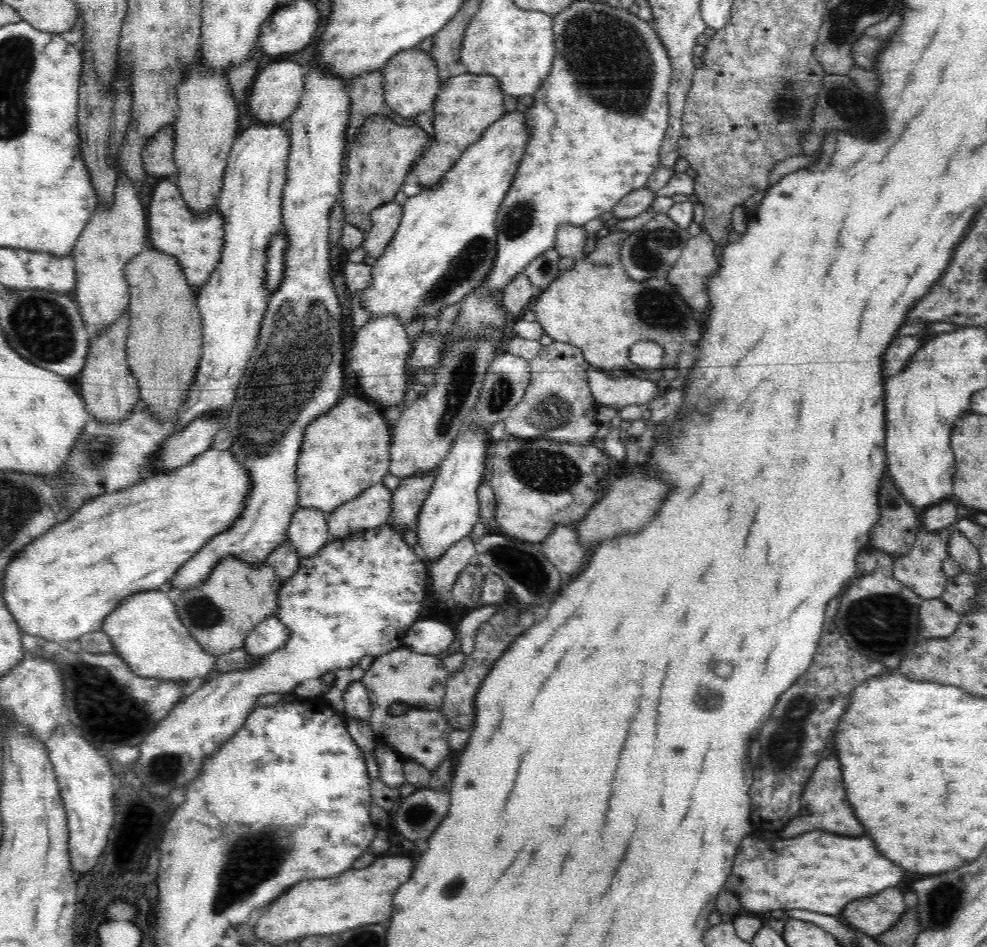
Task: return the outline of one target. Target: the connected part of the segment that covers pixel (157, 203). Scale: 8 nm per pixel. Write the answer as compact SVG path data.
M165 178L164 182L158 182L158 186L154 188L150 204L148 204L148 236L150 238L147 245L151 248L168 256L175 256L188 284L201 286L208 280L214 267L219 263L224 242L224 219L216 206L210 210L204 210L204 212L189 210L182 199L182 193L176 185L175 178Z

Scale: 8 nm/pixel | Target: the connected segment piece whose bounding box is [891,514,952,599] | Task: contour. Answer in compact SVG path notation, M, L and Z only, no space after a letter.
M920 516L920 528L916 533L916 538L913 547L910 549L907 555L891 555L893 558L893 576L898 582L901 582L904 586L911 588L917 595L920 595L924 599L936 599L942 596L944 590L946 590L948 576L943 572L942 562L949 557L948 552L948 540L950 540L951 528L944 528L940 531L928 531L923 525L922 516Z

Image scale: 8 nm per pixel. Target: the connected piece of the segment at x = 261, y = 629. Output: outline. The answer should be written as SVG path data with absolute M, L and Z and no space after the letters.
M270 616L256 624L256 628L252 628L244 649L251 655L266 656L270 652L280 650L288 642L290 633L277 616Z

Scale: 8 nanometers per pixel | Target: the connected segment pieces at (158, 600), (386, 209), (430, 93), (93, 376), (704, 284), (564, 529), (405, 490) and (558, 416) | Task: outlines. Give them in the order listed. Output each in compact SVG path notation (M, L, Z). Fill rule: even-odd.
M156 590L156 592L141 592L130 595L123 600L116 610L106 616L100 629L110 637L114 652L122 658L132 673L138 677L175 682L190 682L195 678L201 678L208 682L212 673L218 671L216 657L206 652L189 633L176 612L176 605L168 598L166 592Z
M388 202L372 210L372 226L365 233L364 242L362 242L366 254L372 258L380 258L384 254L384 248L392 242L392 236L398 230L402 214L403 208L396 202Z
M417 48L396 54L381 70L384 75L384 102L390 110L406 118L433 110L441 88L439 68L428 52Z
M128 308L102 334L90 340L88 358L80 371L80 394L92 419L108 425L126 421L139 402L140 388L127 363L126 341L130 319Z
M702 230L689 237L680 258L668 272L667 281L694 310L710 304L708 280L720 268L719 259L714 256L715 249L713 238Z
M580 522L576 525L559 525L551 536L548 536L546 540L542 540L542 546L544 550L544 555L548 557L548 560L564 574L578 574L578 569L583 570L584 565L584 555L586 552L579 545L578 539L578 526Z
M439 469L428 474L414 474L401 479L400 486L393 490L391 516L389 526L402 532L411 527L415 528L418 515L424 500L432 488Z
M554 340L542 346L538 356L528 360L531 379L524 399L505 421L508 435L520 439L544 439L559 443L590 445L603 425L596 420L600 405L594 401L588 386L591 364L573 344Z

